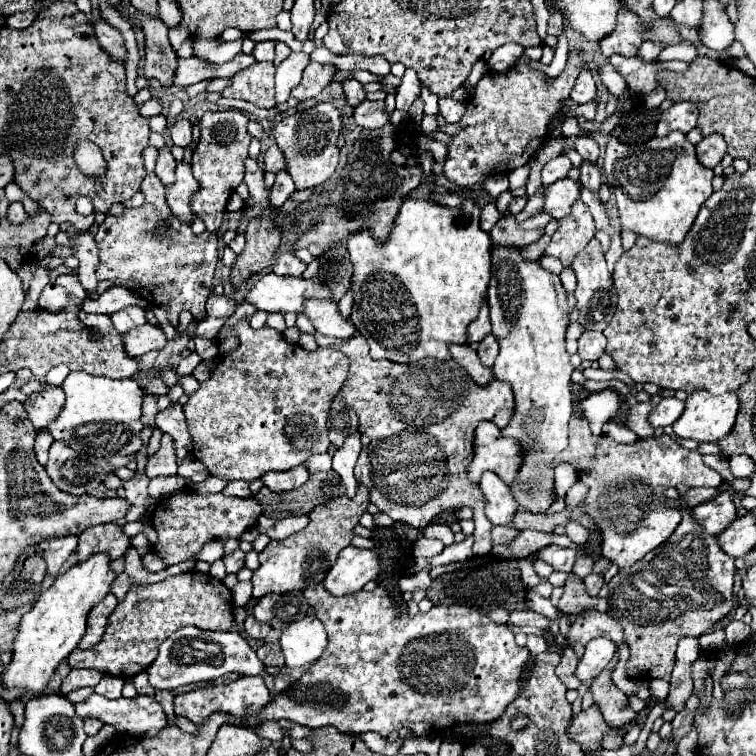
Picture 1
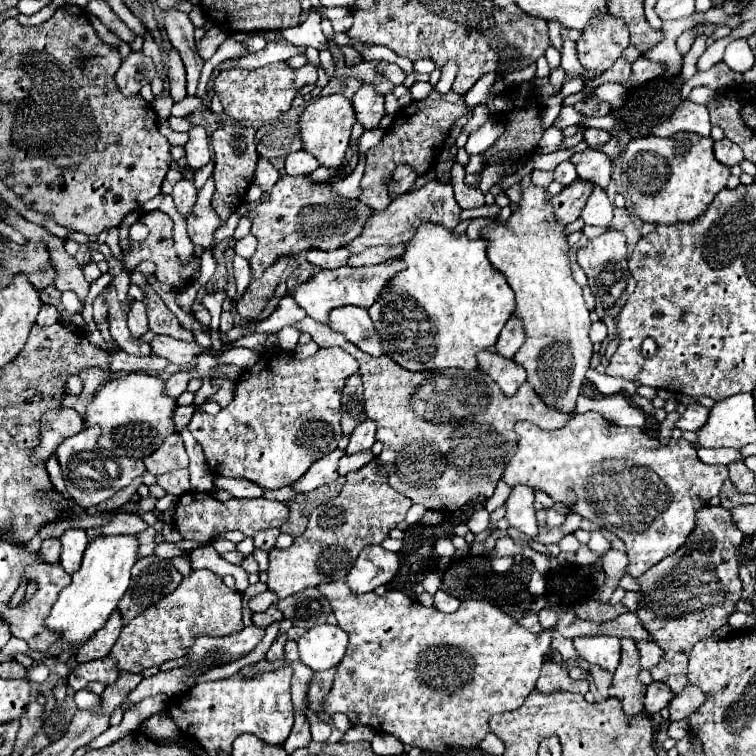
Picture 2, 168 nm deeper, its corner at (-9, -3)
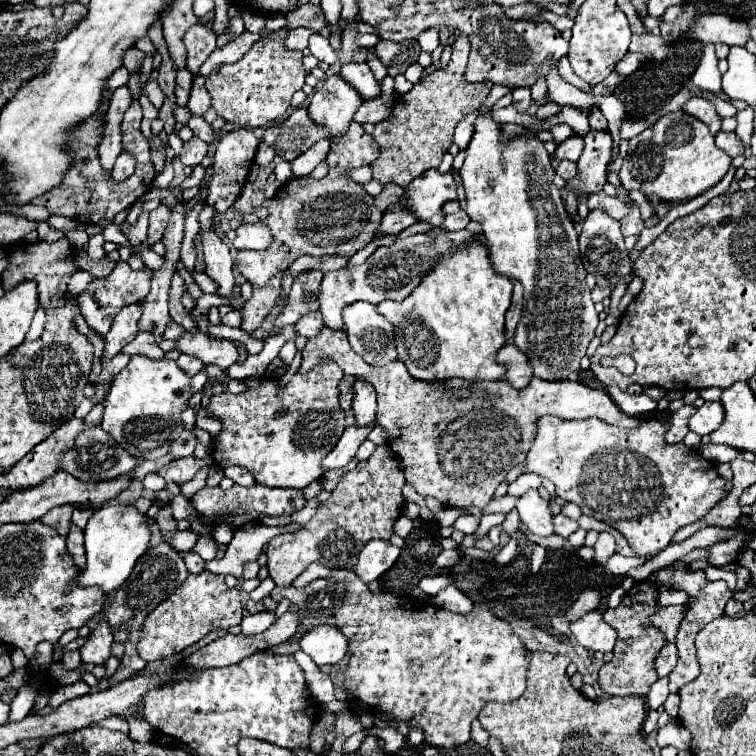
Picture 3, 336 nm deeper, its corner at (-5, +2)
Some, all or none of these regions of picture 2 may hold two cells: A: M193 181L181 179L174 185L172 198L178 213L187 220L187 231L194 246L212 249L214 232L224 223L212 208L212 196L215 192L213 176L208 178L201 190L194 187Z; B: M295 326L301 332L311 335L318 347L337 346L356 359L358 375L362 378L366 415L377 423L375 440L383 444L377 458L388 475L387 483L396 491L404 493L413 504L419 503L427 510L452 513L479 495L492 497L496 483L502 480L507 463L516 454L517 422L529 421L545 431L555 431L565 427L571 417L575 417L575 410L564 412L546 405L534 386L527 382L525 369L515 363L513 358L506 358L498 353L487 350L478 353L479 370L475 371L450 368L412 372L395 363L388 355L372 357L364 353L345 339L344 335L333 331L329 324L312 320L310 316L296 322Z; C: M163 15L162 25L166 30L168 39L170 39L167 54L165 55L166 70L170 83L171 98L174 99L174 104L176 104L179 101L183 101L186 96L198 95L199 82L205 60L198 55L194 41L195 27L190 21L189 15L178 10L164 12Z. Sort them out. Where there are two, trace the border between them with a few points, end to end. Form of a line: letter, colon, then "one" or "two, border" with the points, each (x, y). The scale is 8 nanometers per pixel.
A: two, border (197, 191), (192, 209), (186, 216), (187, 219)
B: two, border (479, 370), (485, 372), (507, 395), (514, 394), (526, 382)
C: two, border (169, 47), (176, 51), (183, 62), (186, 74), (187, 95)

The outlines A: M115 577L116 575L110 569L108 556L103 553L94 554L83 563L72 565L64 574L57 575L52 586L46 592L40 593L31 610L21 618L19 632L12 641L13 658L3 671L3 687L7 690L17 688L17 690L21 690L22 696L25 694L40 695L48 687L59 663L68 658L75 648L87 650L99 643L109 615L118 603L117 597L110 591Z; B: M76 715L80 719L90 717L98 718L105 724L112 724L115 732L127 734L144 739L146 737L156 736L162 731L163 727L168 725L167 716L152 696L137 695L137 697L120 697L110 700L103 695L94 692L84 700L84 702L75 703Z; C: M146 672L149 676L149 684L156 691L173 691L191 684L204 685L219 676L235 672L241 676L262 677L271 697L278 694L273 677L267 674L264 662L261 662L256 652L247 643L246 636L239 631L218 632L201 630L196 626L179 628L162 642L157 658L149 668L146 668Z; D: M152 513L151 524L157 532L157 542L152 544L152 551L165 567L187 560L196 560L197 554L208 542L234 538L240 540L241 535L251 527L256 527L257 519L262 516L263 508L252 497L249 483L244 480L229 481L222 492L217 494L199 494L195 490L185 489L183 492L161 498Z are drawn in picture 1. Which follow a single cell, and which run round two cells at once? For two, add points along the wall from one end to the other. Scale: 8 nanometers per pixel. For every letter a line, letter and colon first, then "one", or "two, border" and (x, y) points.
A: two, border (109, 590), (88, 612), (85, 621), (85, 631), (78, 641), (78, 646)
B: one
C: one
D: two, border (221, 492), (231, 496), (251, 497)

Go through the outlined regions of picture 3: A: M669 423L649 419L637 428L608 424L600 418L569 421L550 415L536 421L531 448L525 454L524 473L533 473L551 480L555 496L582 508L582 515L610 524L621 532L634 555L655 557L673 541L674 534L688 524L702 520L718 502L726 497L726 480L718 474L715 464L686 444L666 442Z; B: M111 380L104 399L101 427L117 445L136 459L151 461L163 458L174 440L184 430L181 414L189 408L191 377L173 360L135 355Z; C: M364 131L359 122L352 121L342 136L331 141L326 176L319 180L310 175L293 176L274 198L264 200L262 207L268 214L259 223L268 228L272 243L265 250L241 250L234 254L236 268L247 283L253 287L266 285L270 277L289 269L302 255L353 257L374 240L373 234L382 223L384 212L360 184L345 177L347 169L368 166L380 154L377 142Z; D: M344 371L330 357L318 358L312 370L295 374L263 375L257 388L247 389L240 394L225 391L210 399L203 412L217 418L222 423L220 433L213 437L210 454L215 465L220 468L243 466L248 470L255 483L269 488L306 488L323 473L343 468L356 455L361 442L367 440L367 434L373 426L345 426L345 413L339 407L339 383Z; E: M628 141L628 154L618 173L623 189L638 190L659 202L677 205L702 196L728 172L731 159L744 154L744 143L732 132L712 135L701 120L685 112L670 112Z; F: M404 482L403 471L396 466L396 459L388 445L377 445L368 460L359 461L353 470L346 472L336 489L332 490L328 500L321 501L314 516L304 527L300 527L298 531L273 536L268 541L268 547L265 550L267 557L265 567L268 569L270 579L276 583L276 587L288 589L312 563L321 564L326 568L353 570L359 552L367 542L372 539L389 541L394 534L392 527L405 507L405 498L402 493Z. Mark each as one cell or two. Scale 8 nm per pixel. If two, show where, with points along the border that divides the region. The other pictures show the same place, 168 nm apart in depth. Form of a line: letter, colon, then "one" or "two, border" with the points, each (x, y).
A: one
B: one
C: one
D: two, border (347, 427), (320, 461), (322, 473)
E: two, border (715, 135), (714, 143), (731, 158)
F: one

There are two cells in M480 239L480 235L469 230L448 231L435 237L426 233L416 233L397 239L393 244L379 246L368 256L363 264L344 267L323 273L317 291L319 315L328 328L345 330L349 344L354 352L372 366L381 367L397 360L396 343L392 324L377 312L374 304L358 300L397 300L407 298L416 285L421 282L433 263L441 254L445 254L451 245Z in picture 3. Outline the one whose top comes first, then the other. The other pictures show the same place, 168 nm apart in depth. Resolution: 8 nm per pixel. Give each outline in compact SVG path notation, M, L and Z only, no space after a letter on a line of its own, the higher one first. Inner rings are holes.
M469 230L448 231L435 237L426 233L416 233L397 239L393 244L379 246L368 256L363 264L344 267L335 271L323 273L321 284L317 291L319 315L328 328L345 330L342 320L342 310L346 306L359 302L358 300L397 300L407 298L416 285L421 282L433 263L441 254L445 254L451 245L461 245L463 242L480 239L480 235L472 234Z
M367 301L350 304L343 308L342 320L350 346L365 362L381 367L397 360L393 326L377 312L374 304L369 304Z

